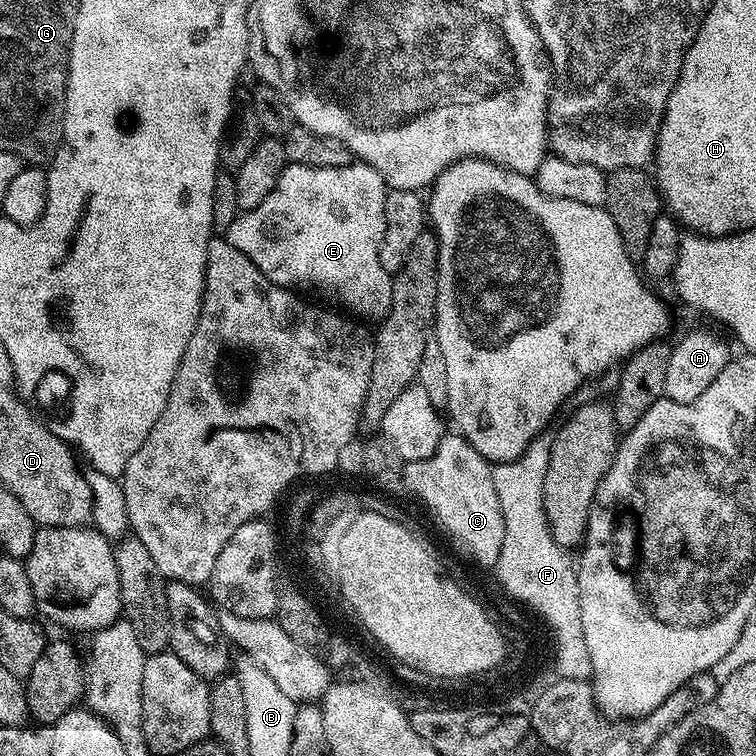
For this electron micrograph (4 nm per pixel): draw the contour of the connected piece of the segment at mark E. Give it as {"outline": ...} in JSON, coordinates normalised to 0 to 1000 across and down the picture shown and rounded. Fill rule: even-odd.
{"outline":[[[480,214],[446,222],[382,217],[373,235],[368,235],[368,246],[357,251],[357,262],[352,262],[347,272],[313,286],[299,315],[320,331],[320,336],[325,336],[325,341],[331,341],[357,373],[397,389],[414,386],[425,392],[418,393],[425,398],[451,402],[444,405],[478,425],[501,426],[512,418],[519,403],[520,361],[505,357],[503,345],[503,327],[511,310],[513,255],[505,230]]]}

